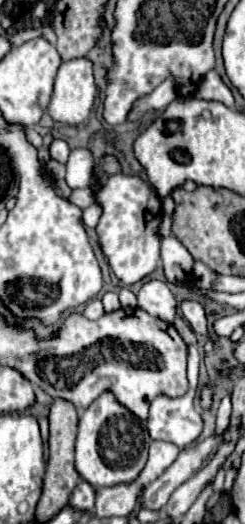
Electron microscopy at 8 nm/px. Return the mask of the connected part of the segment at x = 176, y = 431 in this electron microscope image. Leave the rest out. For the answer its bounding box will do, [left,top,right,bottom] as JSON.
[147,345,203,448]

